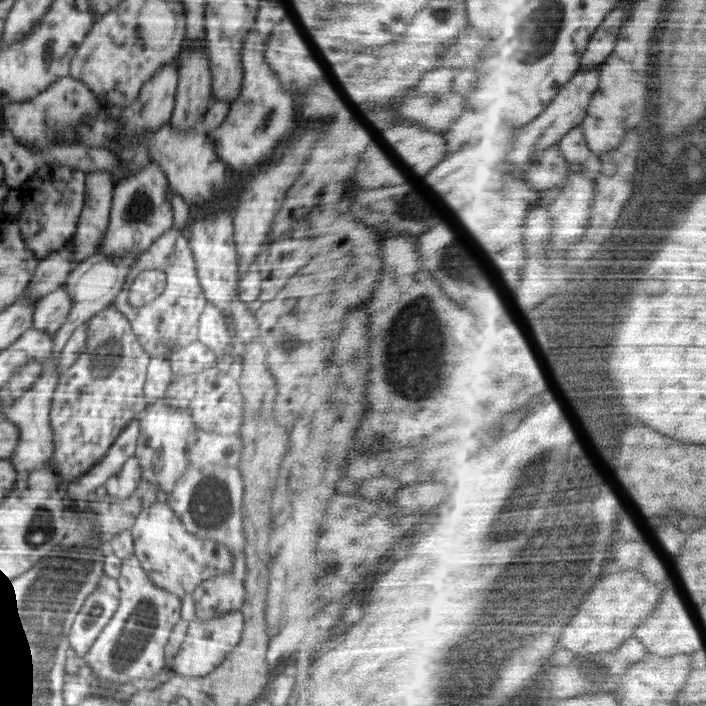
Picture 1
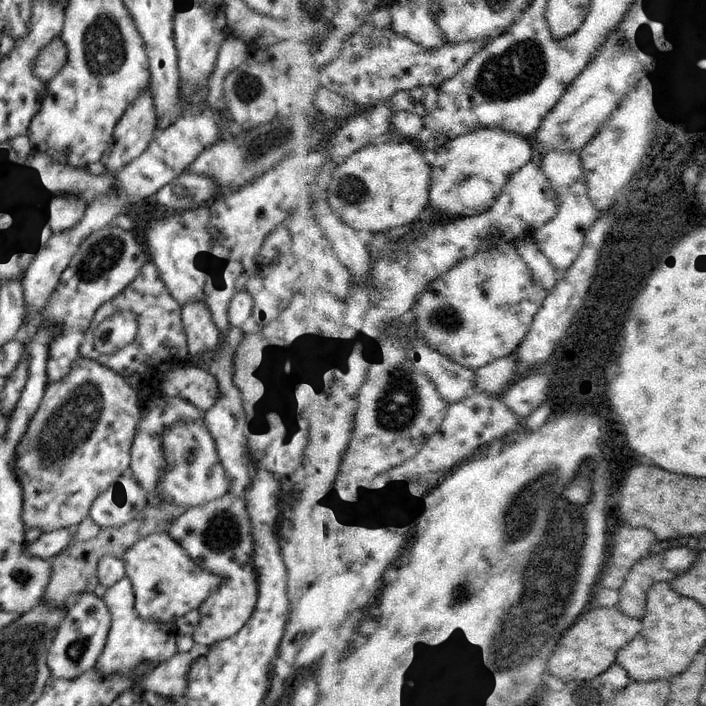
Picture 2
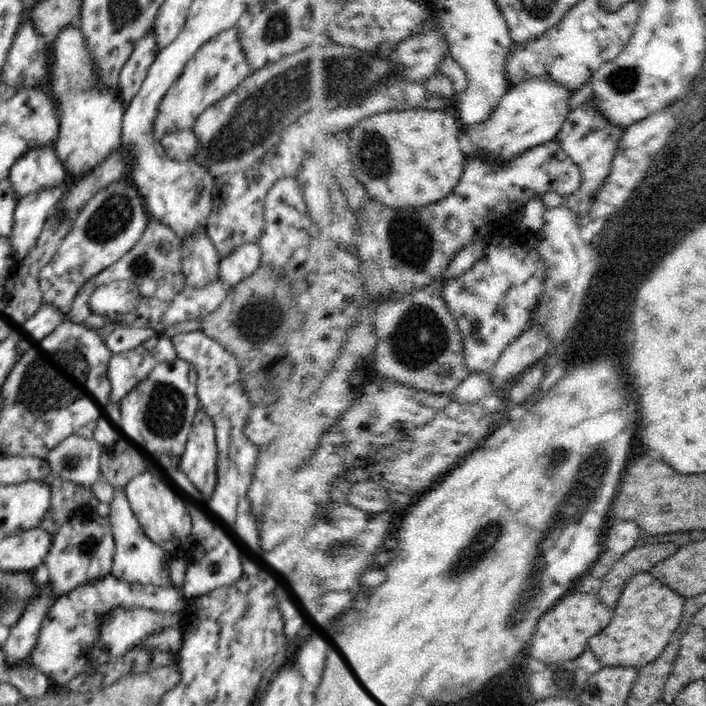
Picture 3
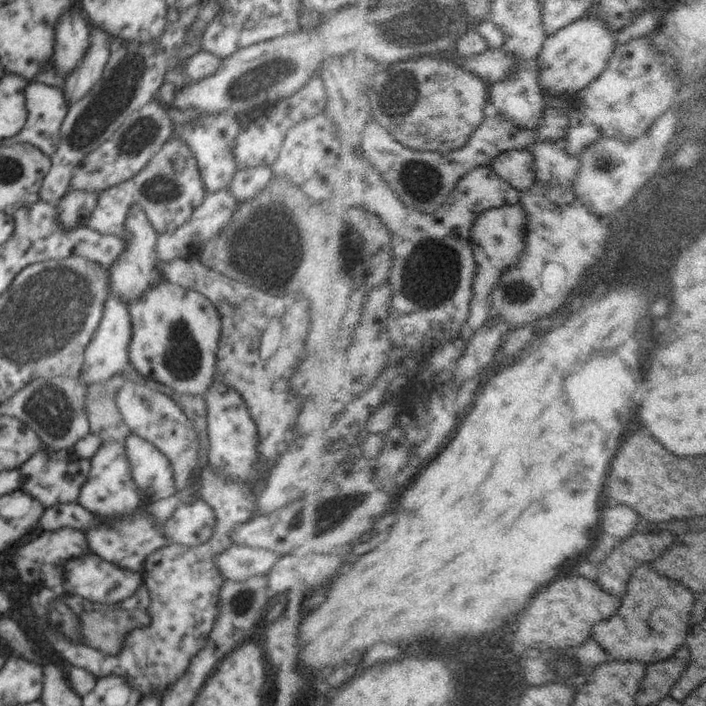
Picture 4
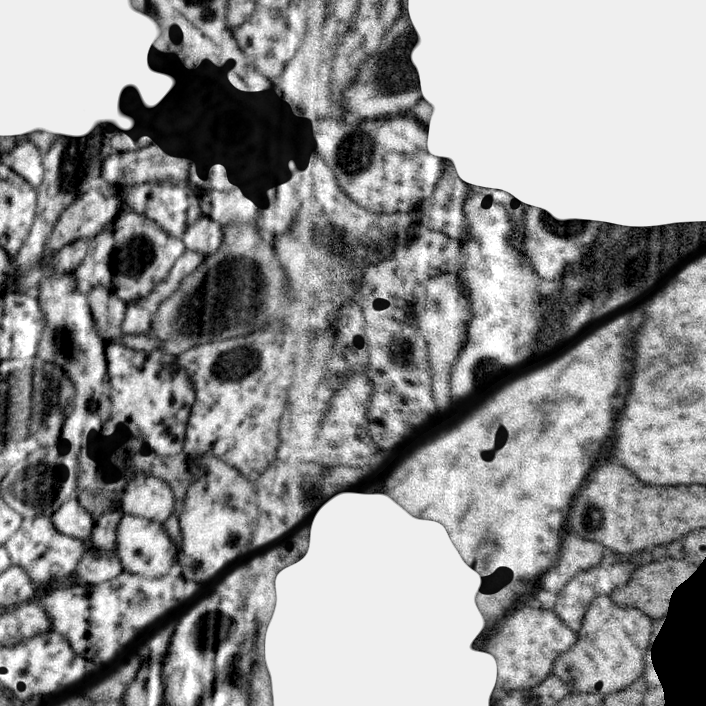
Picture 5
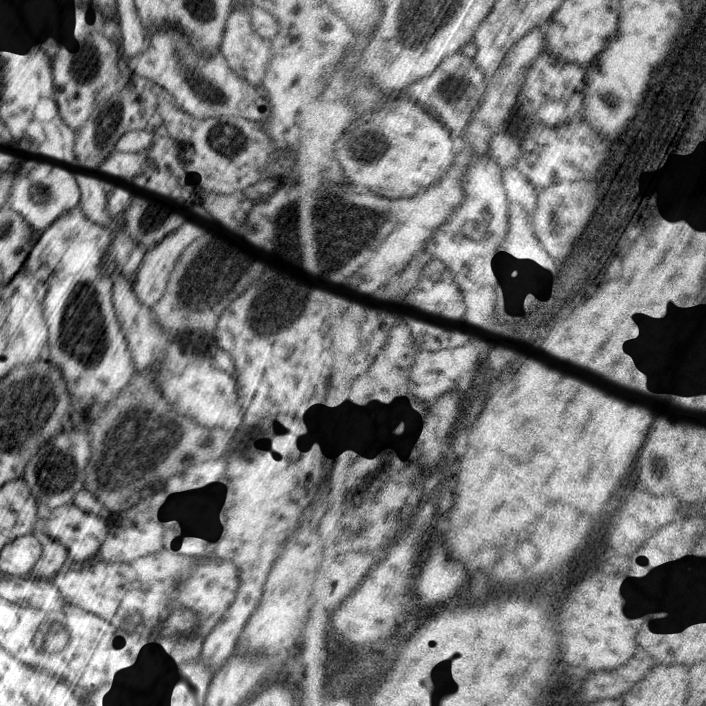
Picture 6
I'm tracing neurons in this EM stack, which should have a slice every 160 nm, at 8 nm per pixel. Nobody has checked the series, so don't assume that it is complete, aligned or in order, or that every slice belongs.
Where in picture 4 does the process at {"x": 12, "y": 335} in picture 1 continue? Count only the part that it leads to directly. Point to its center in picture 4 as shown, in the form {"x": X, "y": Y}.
{"x": 80, "y": 84}

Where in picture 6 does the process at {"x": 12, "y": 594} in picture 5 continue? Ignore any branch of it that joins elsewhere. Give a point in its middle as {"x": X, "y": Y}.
{"x": 55, "y": 560}

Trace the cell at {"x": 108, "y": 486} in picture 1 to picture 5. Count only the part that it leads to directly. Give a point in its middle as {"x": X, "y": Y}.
{"x": 70, "y": 339}

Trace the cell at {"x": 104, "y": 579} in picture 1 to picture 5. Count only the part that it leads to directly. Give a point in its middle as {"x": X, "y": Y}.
{"x": 42, "y": 551}

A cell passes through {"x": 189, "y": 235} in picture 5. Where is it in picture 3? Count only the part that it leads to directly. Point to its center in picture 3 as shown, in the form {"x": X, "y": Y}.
{"x": 236, "y": 267}

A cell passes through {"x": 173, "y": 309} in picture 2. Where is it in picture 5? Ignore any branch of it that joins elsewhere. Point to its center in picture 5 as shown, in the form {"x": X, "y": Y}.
{"x": 136, "y": 254}

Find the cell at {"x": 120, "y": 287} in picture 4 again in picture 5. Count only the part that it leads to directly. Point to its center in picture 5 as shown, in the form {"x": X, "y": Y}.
{"x": 108, "y": 310}

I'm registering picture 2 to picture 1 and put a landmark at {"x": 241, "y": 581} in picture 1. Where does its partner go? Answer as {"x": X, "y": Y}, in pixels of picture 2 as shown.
{"x": 259, "y": 596}

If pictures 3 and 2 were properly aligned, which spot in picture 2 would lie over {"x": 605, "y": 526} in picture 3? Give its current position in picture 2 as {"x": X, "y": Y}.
{"x": 616, "y": 539}

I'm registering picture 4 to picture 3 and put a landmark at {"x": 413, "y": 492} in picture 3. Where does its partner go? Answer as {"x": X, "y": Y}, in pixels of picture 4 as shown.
{"x": 419, "y": 453}

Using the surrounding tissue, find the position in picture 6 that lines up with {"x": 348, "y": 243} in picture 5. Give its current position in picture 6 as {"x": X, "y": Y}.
{"x": 354, "y": 231}

